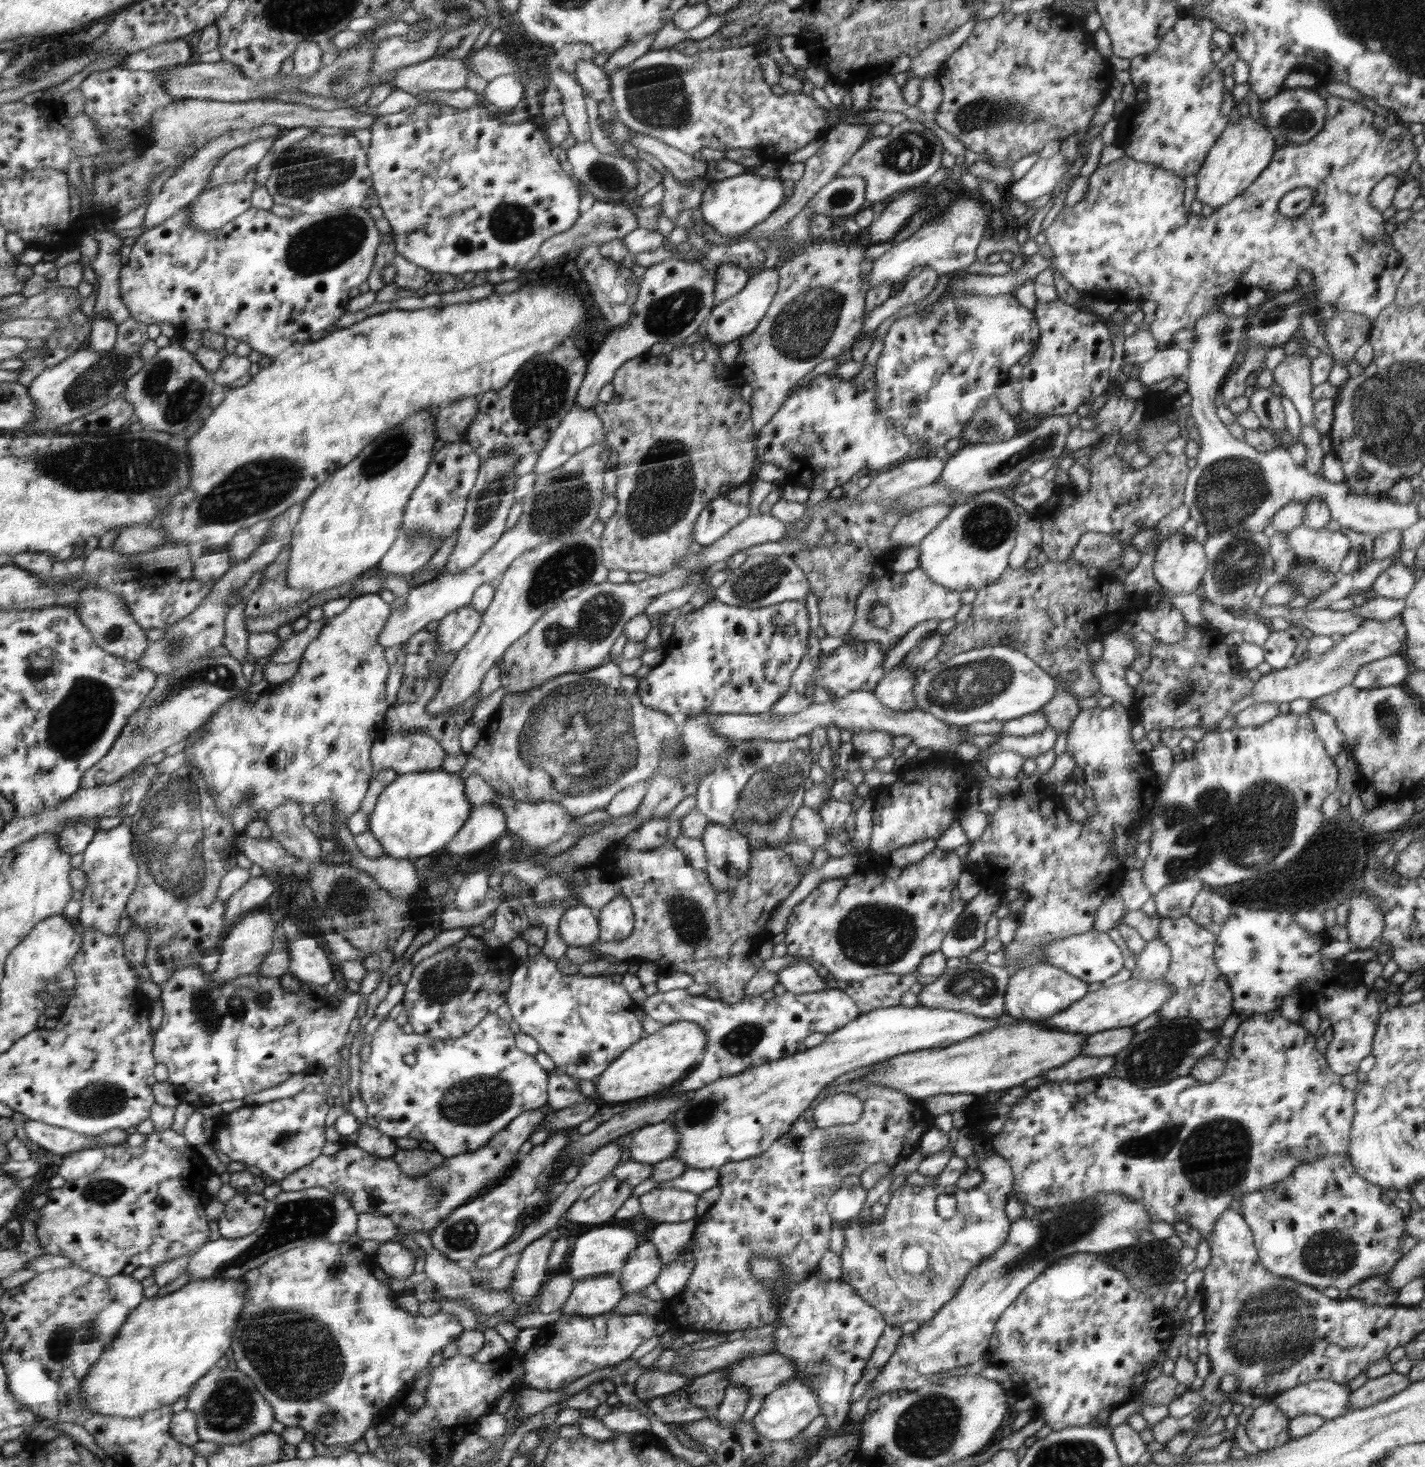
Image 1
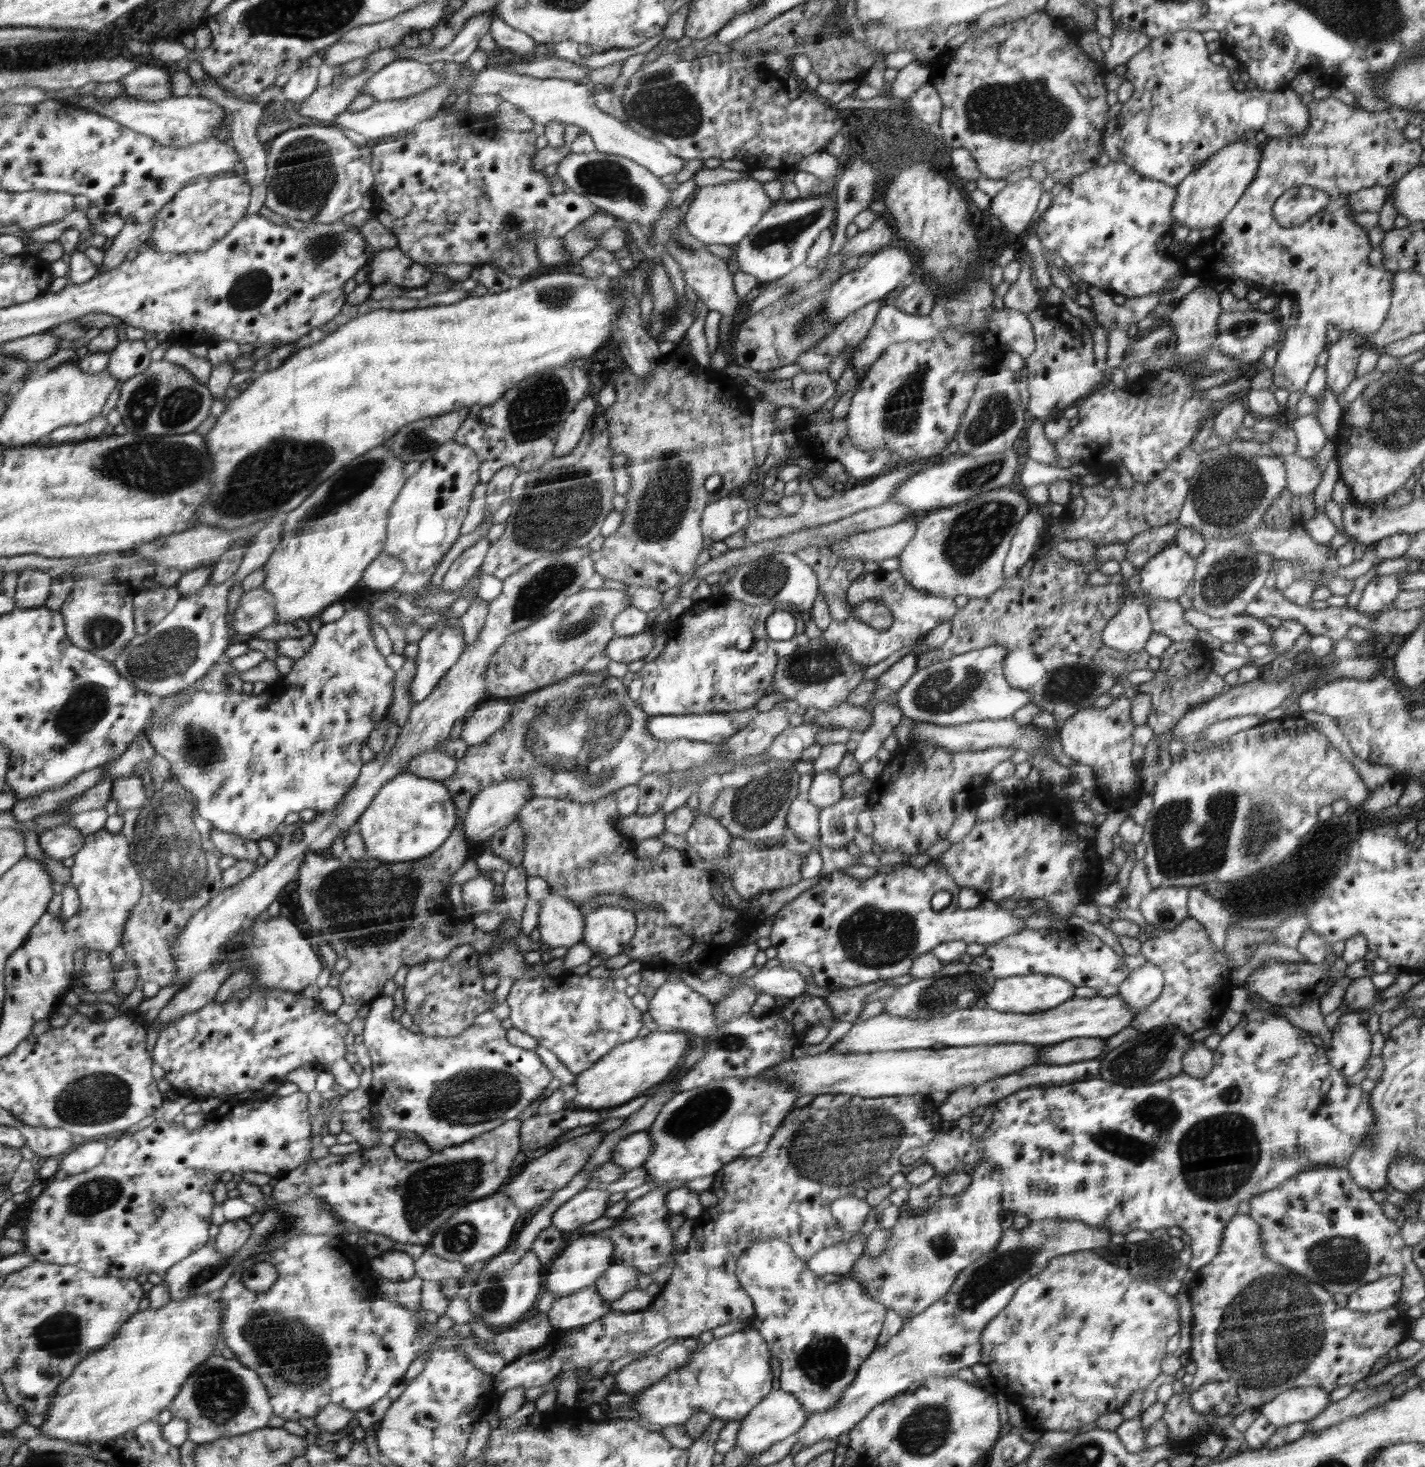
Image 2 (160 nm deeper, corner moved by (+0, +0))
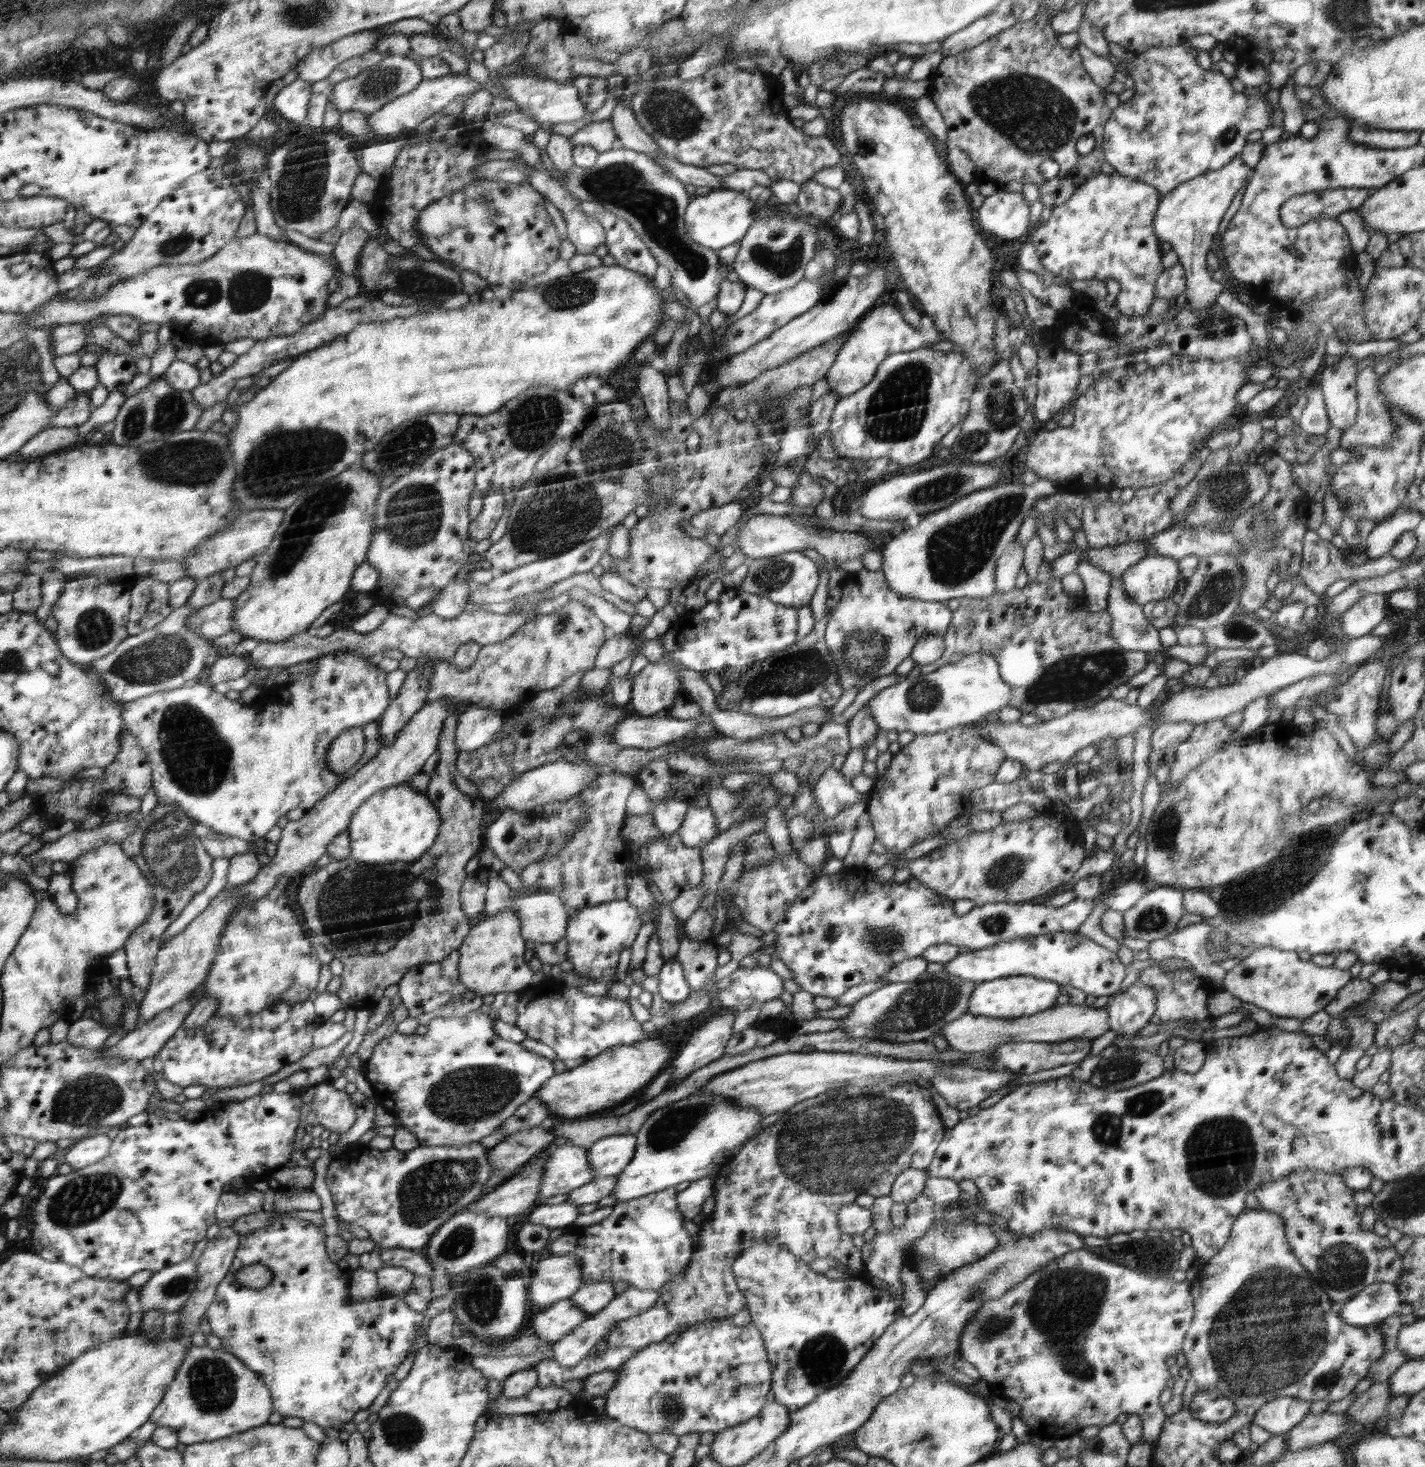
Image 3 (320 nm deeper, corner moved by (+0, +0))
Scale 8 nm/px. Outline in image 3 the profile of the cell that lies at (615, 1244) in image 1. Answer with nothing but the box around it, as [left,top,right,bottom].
[527,1254,584,1308]

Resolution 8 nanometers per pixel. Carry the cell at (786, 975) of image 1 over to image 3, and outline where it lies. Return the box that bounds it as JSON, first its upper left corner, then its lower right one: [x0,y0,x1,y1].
[717,968,784,1011]

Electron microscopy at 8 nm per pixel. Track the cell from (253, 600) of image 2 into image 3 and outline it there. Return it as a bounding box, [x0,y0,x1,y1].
[185,598,233,638]

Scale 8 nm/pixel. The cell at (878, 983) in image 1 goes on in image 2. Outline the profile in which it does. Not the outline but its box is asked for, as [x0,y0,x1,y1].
[825,980,884,1023]

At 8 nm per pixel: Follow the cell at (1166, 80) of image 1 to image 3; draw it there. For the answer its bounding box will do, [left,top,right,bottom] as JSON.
[1103,42,1272,196]

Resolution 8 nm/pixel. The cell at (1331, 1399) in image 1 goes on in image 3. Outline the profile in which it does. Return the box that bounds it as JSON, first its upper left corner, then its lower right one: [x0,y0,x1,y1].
[1252,1397,1311,1435]

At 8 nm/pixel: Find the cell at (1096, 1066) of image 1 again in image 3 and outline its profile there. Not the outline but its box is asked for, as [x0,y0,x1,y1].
[929,1065,1020,1111]

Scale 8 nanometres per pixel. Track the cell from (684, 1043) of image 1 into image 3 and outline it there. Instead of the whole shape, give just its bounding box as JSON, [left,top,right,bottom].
[533,1035,670,1120]

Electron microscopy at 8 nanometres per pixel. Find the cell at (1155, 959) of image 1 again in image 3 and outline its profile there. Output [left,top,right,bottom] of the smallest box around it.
[1107,982,1156,1039]

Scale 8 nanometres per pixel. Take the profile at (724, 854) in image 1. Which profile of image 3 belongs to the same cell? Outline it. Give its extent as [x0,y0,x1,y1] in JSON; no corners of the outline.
[677,803,718,850]

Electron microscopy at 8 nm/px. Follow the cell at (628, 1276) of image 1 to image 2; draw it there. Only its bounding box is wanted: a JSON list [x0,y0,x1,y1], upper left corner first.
[595,1264,641,1300]

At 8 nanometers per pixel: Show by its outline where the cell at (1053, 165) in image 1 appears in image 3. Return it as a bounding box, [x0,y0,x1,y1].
[975,189,1031,240]

